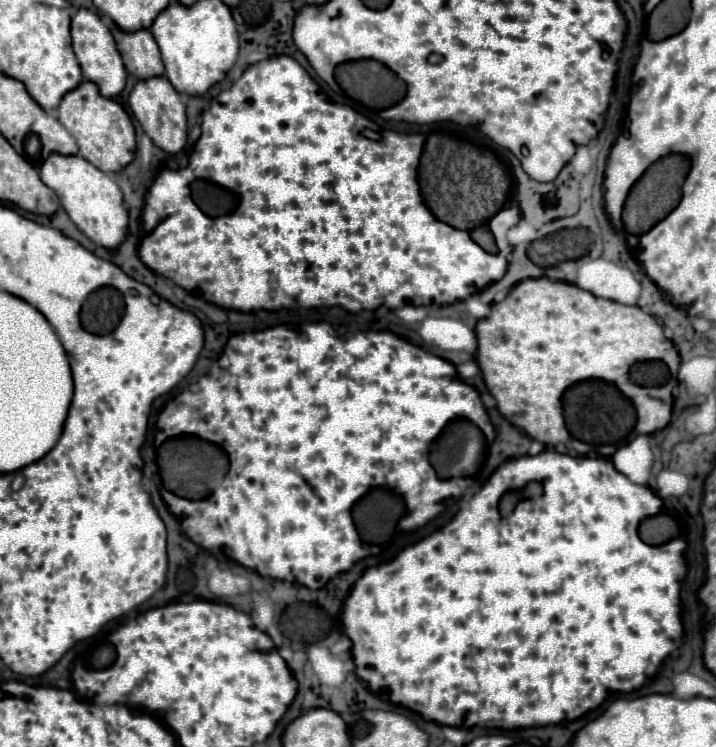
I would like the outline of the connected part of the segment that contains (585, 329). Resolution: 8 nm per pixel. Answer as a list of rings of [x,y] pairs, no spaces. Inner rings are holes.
[[[528,278],[518,282],[502,302],[492,304],[492,314],[484,320],[478,320],[476,336],[476,362],[484,376],[486,388],[498,402],[498,412],[510,424],[522,428],[530,438],[546,446],[558,446],[570,440],[570,434],[564,426],[560,396],[578,380],[586,382],[578,382],[566,392],[578,392],[582,384],[590,384],[590,378],[614,380],[614,386],[626,398],[630,398],[636,408],[638,434],[652,434],[670,422],[672,390],[678,384],[676,374],[680,356],[674,350],[672,342],[664,336],[662,326],[638,306],[624,306],[606,298],[596,298],[594,294],[566,282]]]

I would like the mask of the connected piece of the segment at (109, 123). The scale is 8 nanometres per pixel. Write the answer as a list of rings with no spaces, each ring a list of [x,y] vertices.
[[[84,80],[78,88],[70,90],[62,98],[56,114],[60,124],[76,138],[76,144],[80,150],[78,154],[90,160],[96,168],[102,168],[102,172],[122,170],[126,164],[132,162],[134,148],[136,148],[132,120],[118,102],[102,96],[94,82]]]

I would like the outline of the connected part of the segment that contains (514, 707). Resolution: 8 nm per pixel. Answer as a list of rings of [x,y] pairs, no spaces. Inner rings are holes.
[[[546,450],[538,456],[522,456],[504,462],[488,478],[488,484],[470,500],[468,510],[458,512],[458,516],[450,524],[432,532],[418,544],[406,546],[392,562],[368,568],[358,578],[342,606],[342,624],[346,628],[346,636],[352,640],[352,660],[356,666],[356,676],[368,684],[370,692],[386,694],[394,704],[418,712],[436,724],[454,728],[486,728],[492,724],[492,728],[500,730],[558,724],[564,722],[566,716],[568,720],[576,720],[588,710],[598,708],[612,692],[634,692],[650,684],[656,678],[664,658],[682,645],[680,582],[686,574],[682,558],[686,538],[679,523],[678,536],[664,544],[644,544],[640,540],[638,528],[644,518],[654,518],[658,514],[668,514],[676,520],[674,513],[664,507],[664,502],[648,486],[632,484],[610,464],[610,460],[570,458]],[[531,481],[540,481],[542,484],[544,492],[540,498],[519,499],[519,504],[514,509],[500,508],[500,500],[506,494],[521,491]]]

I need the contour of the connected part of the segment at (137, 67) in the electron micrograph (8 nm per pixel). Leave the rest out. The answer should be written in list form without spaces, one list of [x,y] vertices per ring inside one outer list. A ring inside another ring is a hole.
[[[114,26],[112,34],[128,72],[132,72],[140,80],[164,74],[158,44],[150,30],[142,28],[136,32],[124,32],[118,26]]]

